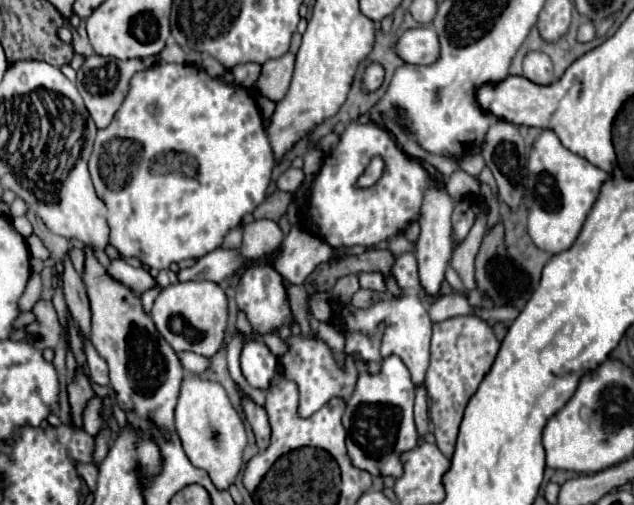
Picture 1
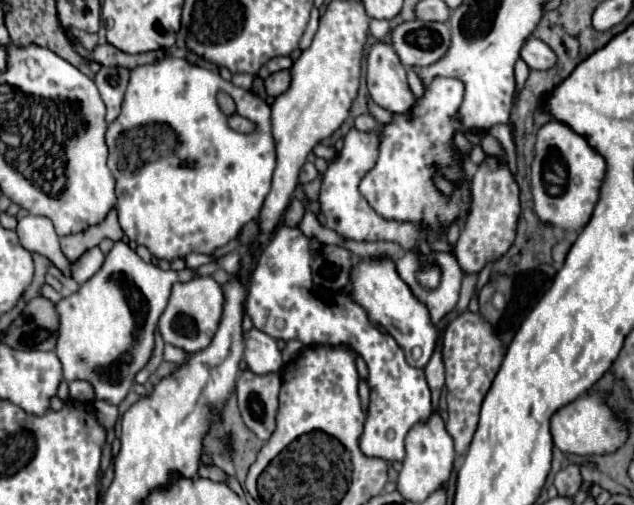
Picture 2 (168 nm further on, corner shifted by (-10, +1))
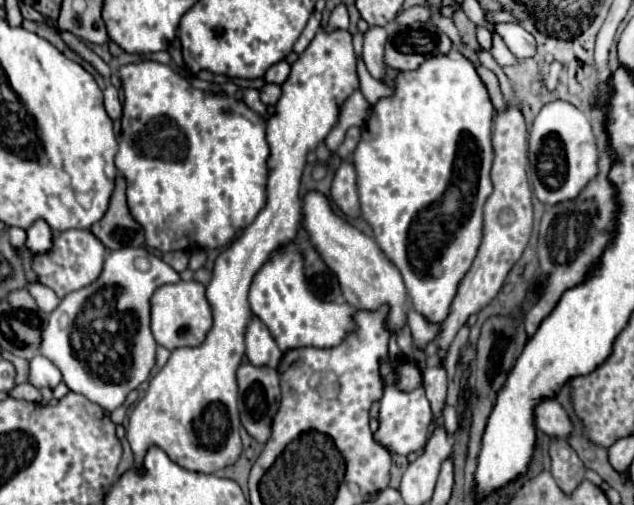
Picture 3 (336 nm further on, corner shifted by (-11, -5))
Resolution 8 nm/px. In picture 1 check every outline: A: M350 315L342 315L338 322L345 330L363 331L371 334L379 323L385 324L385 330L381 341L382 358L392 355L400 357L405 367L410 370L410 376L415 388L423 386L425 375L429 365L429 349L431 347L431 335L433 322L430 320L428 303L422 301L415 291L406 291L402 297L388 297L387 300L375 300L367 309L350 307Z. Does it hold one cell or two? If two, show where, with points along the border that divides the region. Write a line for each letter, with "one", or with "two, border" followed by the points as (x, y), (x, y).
A: one

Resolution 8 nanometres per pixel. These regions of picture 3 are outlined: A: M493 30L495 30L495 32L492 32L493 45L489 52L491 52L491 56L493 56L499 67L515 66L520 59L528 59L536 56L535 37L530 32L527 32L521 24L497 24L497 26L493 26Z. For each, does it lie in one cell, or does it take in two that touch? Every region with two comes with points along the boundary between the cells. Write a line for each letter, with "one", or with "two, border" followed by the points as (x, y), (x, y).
A: two, border (495, 32), (498, 33), (504, 44), (519, 59)

